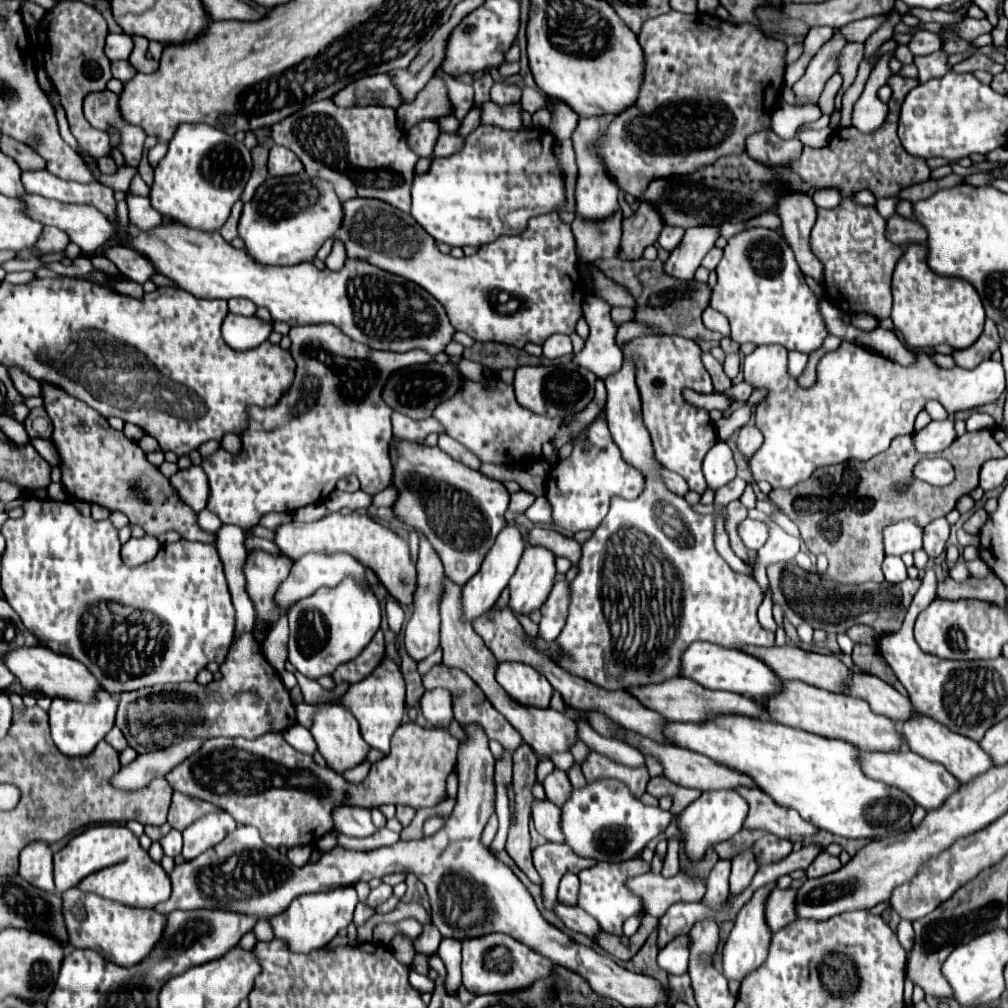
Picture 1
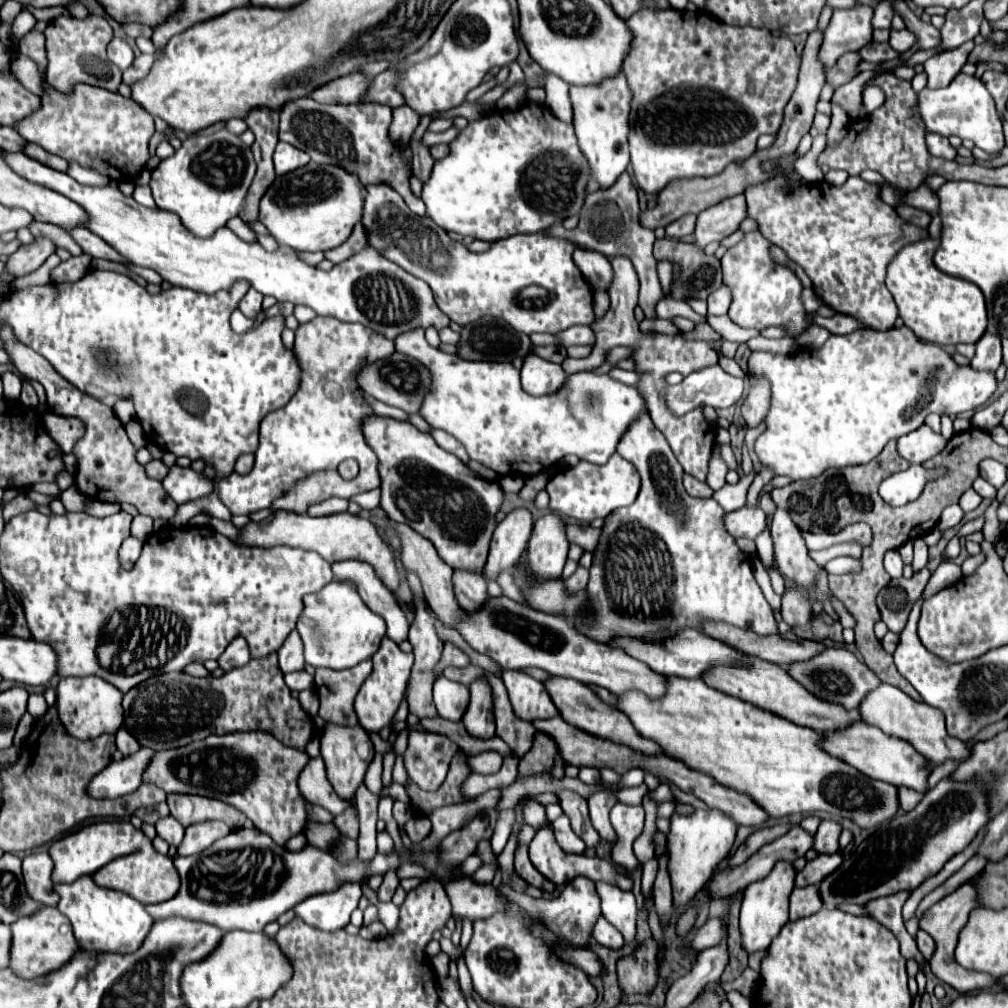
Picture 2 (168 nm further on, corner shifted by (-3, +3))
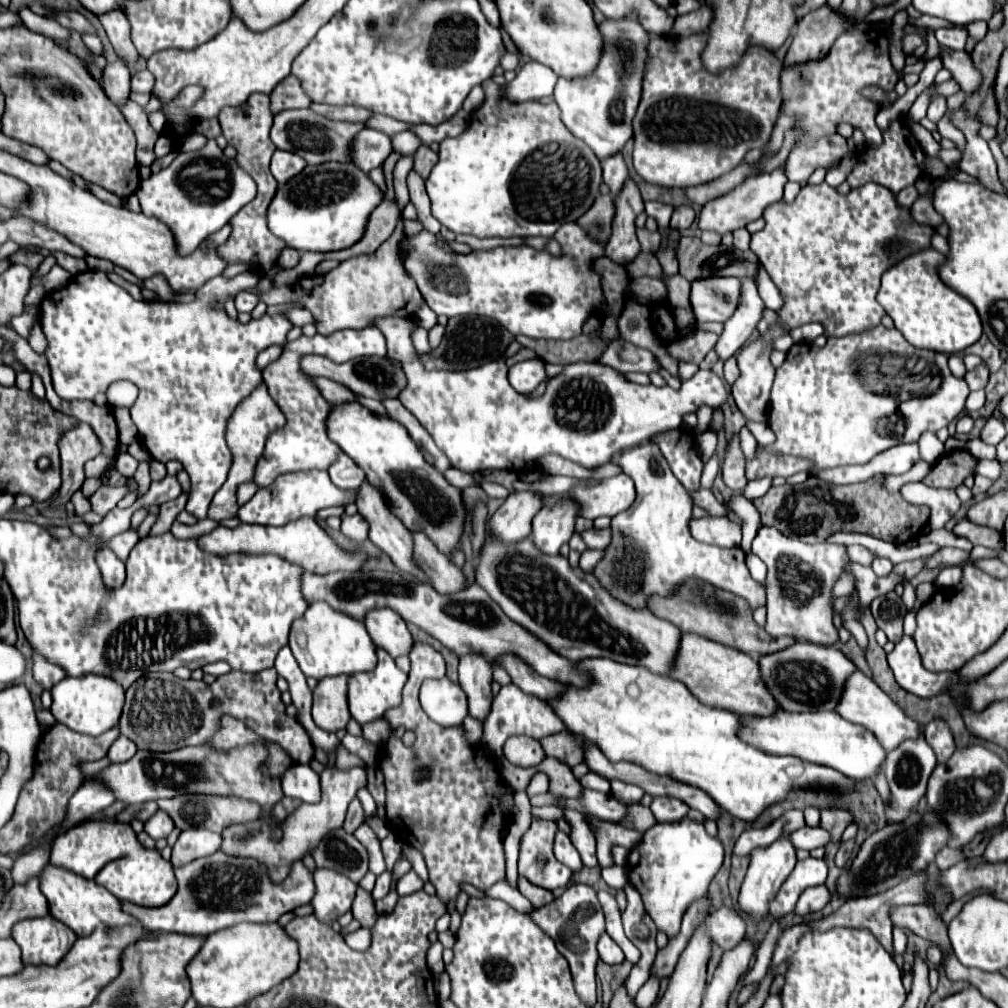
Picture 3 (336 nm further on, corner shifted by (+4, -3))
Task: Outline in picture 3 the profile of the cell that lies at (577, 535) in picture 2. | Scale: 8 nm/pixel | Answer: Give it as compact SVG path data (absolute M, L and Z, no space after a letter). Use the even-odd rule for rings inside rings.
M610 527L606 529L588 529L582 533L582 539L584 543L590 547L590 549L606 549L606 545L610 545Z

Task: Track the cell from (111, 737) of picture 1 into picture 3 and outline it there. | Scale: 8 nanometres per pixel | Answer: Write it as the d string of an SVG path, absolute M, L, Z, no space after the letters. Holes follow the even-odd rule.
M118 737L114 741L114 745L108 749L108 759L112 763L122 763L122 761L128 761L130 757L134 757L134 753L138 751L138 747L128 739L128 737Z

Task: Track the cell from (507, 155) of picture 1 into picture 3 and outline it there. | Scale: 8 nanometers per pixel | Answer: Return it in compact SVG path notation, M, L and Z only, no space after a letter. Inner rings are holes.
M492 79L482 83L482 89L486 93L486 99L482 103L482 107L478 111L474 111L470 127L462 133L462 137L454 137L454 139L446 139L440 143L440 161L436 163L436 167L432 169L430 177L426 179L426 191L430 195L432 201L432 213L434 217L448 229L452 229L454 233L468 233L468 235L476 235L480 239L484 237L526 237L526 235L540 235L540 237L552 237L558 227L562 227L566 221L576 221L580 219L594 203L598 191L600 191L600 183L602 183L602 167L598 157L594 155L594 151L578 137L574 137L566 125L560 119L560 109L556 103L538 103L538 101L528 101L528 103L508 103L504 87L496 85Z

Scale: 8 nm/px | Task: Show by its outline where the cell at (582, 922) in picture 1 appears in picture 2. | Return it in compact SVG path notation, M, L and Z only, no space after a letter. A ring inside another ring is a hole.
M599 915L597 917L597 923L593 925L593 937L605 945L605 947L611 947L611 949L619 949L623 945L623 937L619 935L619 931L603 917Z

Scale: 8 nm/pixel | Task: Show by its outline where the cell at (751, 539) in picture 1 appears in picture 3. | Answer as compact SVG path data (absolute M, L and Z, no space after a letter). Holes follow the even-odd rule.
M700 517L690 519L690 533L696 541L718 545L718 547L738 547L742 539L742 529L728 517Z

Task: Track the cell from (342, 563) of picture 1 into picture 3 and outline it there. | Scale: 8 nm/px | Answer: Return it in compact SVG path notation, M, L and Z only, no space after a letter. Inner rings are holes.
M374 609L366 615L364 621L372 641L376 647L388 651L388 655L392 659L398 659L402 655L408 655L414 639L406 627L406 623L402 621L402 617L398 617L398 613L394 613L392 609Z

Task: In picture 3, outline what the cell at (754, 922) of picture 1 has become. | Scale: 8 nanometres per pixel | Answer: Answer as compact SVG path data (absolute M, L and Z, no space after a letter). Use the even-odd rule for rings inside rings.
M782 833L774 845L770 847L758 847L754 849L754 853L750 853L750 867L748 867L748 873L746 873L746 879L742 883L742 889L740 889L740 907L744 913L748 913L756 925L760 925L768 913L768 901L774 899L774 895L778 893L780 885L786 881L786 877L792 873L794 865L796 865L796 849L790 841L790 833Z

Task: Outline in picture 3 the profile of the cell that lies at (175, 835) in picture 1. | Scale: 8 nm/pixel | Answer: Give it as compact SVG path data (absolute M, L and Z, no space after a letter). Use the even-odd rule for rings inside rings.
M156 811L144 825L144 831L152 837L152 839L162 839L162 837L168 837L170 831L174 829L174 821L168 813L164 811Z

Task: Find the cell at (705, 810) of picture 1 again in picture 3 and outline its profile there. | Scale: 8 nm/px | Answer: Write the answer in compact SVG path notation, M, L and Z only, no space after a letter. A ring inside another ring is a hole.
M684 817L682 821L656 823L652 829L648 829L642 835L642 841L638 845L634 845L630 855L628 855L626 875L628 875L630 885L636 887L636 891L640 893L640 897L644 901L644 907L646 907L648 915L652 917L652 921L656 923L658 931L664 931L668 937L674 937L680 931L682 917L684 917L686 909L690 907L690 903L700 899L708 891L708 885L710 885L712 877L718 873L718 869L722 865L722 859L724 859L722 843L716 837L710 837L704 831L702 823L692 821L690 817Z

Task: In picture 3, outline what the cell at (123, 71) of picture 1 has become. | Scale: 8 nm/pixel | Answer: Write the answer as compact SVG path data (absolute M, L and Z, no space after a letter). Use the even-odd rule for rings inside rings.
M138 71L132 75L134 93L150 93L152 87L154 87L154 75L150 71Z

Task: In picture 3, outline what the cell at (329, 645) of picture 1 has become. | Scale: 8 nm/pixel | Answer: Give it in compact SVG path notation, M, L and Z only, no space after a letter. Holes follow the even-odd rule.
M314 603L294 621L290 631L290 649L306 677L316 681L334 675L354 675L370 671L376 665L376 645L366 633L364 623L330 609L326 603Z

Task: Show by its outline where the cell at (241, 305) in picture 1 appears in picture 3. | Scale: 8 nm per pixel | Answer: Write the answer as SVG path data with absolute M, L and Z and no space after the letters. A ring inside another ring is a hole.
M238 293L236 295L236 309L238 313L250 313L258 305L258 297L252 293Z

